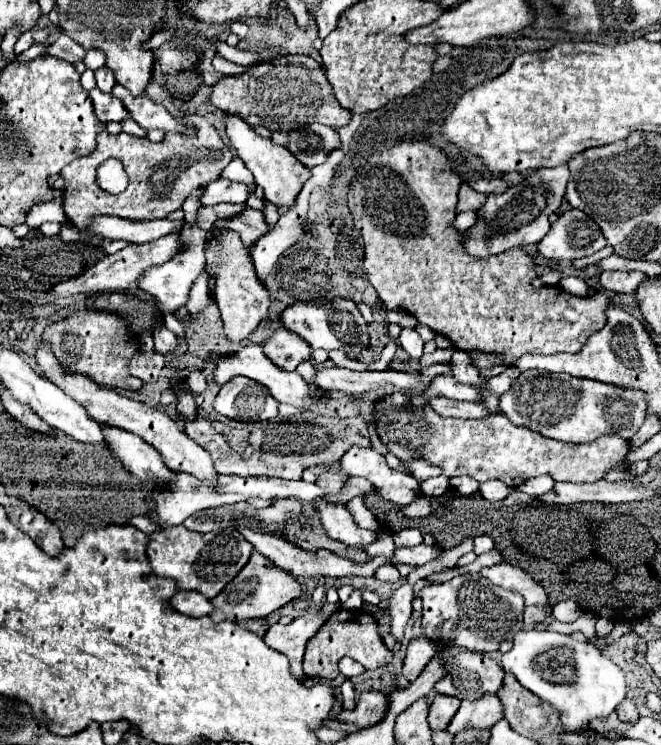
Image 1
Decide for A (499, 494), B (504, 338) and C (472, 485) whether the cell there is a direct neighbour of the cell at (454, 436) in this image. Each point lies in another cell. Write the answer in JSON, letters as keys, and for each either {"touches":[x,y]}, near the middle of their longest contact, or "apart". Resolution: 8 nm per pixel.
{"A":{"touches":[500,480]},"B":"apart","C":{"touches":[467,475]}}

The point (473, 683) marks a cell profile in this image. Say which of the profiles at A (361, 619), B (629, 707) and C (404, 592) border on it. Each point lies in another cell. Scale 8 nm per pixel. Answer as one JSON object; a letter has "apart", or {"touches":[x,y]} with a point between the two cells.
{"A":"apart","B":"apart","C":"apart"}

